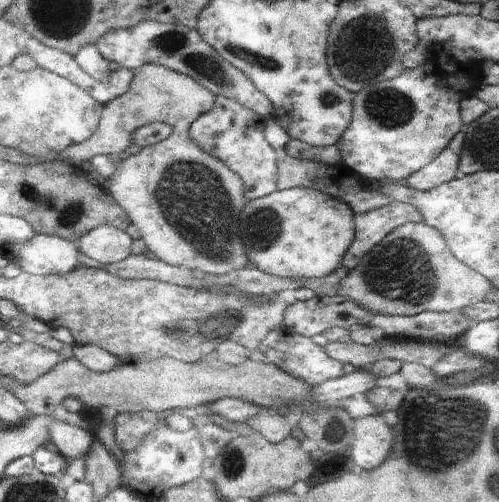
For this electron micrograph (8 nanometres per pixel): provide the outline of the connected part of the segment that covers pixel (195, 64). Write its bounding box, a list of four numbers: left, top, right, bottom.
[94,22,275,121]

